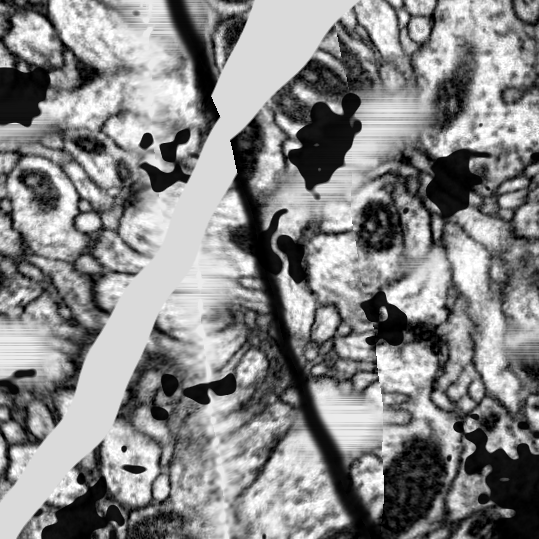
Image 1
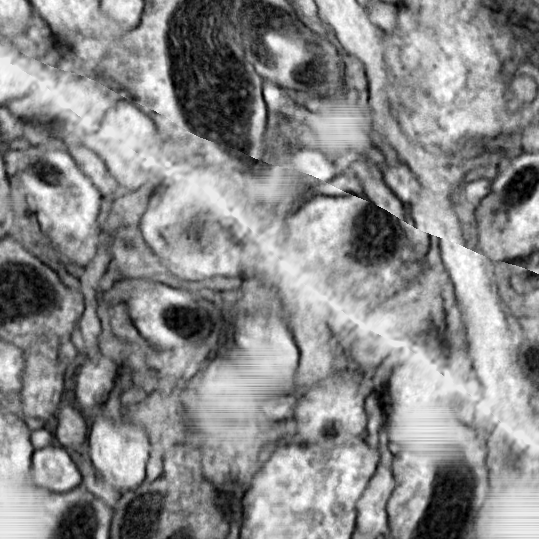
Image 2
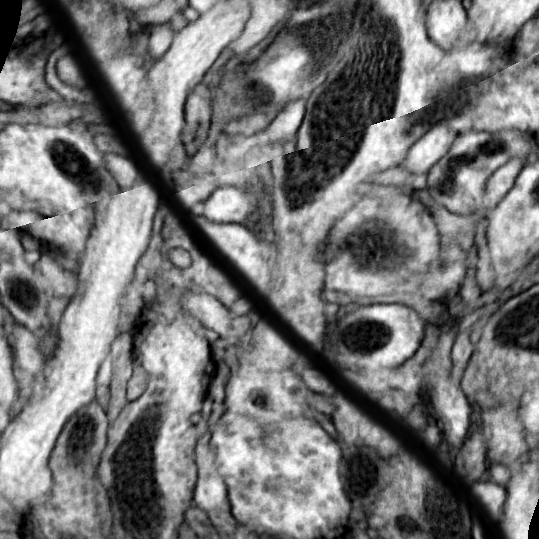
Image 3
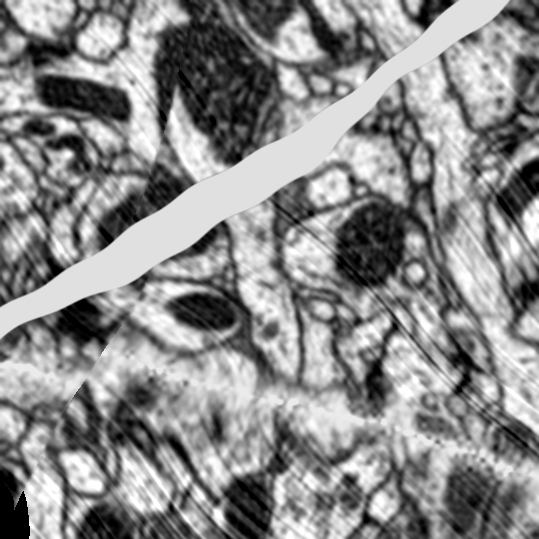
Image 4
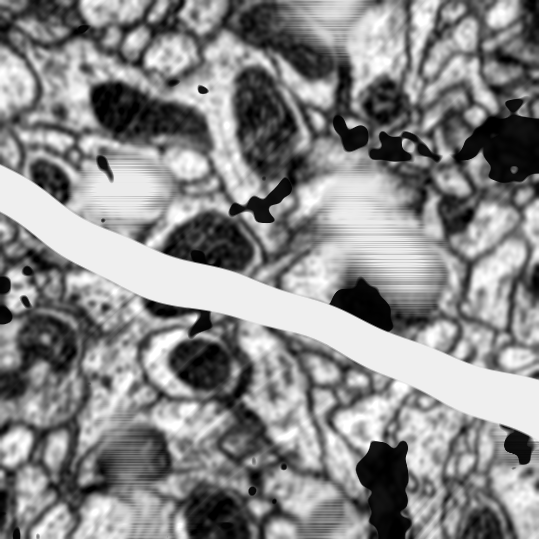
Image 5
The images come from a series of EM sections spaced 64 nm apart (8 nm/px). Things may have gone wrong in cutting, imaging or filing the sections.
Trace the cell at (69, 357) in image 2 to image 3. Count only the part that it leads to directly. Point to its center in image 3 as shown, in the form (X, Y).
(484, 401)

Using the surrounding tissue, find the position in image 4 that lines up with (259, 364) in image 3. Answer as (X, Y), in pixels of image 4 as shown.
(327, 369)

